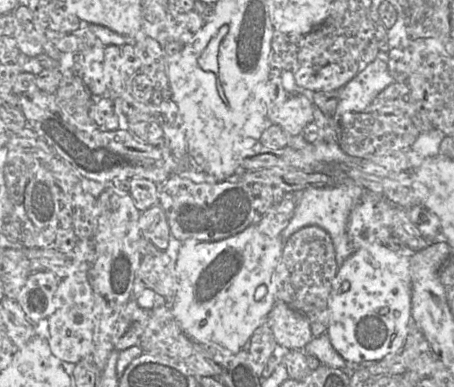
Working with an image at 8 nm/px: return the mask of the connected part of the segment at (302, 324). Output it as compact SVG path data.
M282 301L275 303L267 323L282 350L303 350L313 338L308 319Z

